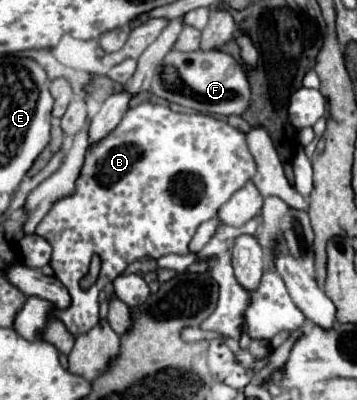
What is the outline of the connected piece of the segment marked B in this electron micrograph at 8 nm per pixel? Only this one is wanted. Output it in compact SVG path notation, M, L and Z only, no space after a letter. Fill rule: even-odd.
M140 103L140 105L132 107L132 109L128 109L128 113L122 117L120 125L118 125L106 139L102 139L96 147L88 147L88 151L86 151L86 161L84 161L84 169L82 169L82 173L80 173L80 179L76 181L76 195L72 195L72 197L68 197L68 199L60 199L60 201L50 209L50 213L40 221L40 225L36 227L36 233L42 235L46 241L50 241L50 245L52 245L52 249L54 249L54 251L52 251L52 261L50 261L50 265L54 267L54 275L60 279L60 283L62 283L62 285L70 291L70 295L72 295L72 307L68 307L66 311L56 309L56 311L52 311L52 317L62 319L64 325L68 327L68 331L70 331L72 335L76 335L76 337L82 335L82 333L86 333L86 331L90 331L90 329L98 323L98 301L96 301L96 299L98 299L98 293L104 289L106 283L114 281L114 279L126 269L126 265L130 265L130 263L134 263L134 261L138 261L138 259L144 259L144 257L154 257L154 259L158 259L158 257L168 255L168 253L188 255L188 253L190 253L188 245L190 245L190 241L192 241L196 229L200 227L200 223L204 223L204 221L216 217L216 215L218 215L218 209L220 209L236 191L240 191L254 175L256 175L256 163L254 163L254 159L252 159L252 155L250 155L250 151L248 151L246 135L244 135L242 131L234 129L232 125L228 125L226 121L220 121L220 119L214 119L214 117L202 115L202 113L176 113L176 111L172 111L170 107L152 105L152 103ZM92 255L98 255L100 261L102 261L100 275L98 275L98 279L96 279L88 289L82 289L80 281L82 281L82 277L88 273L88 265L90 265Z

